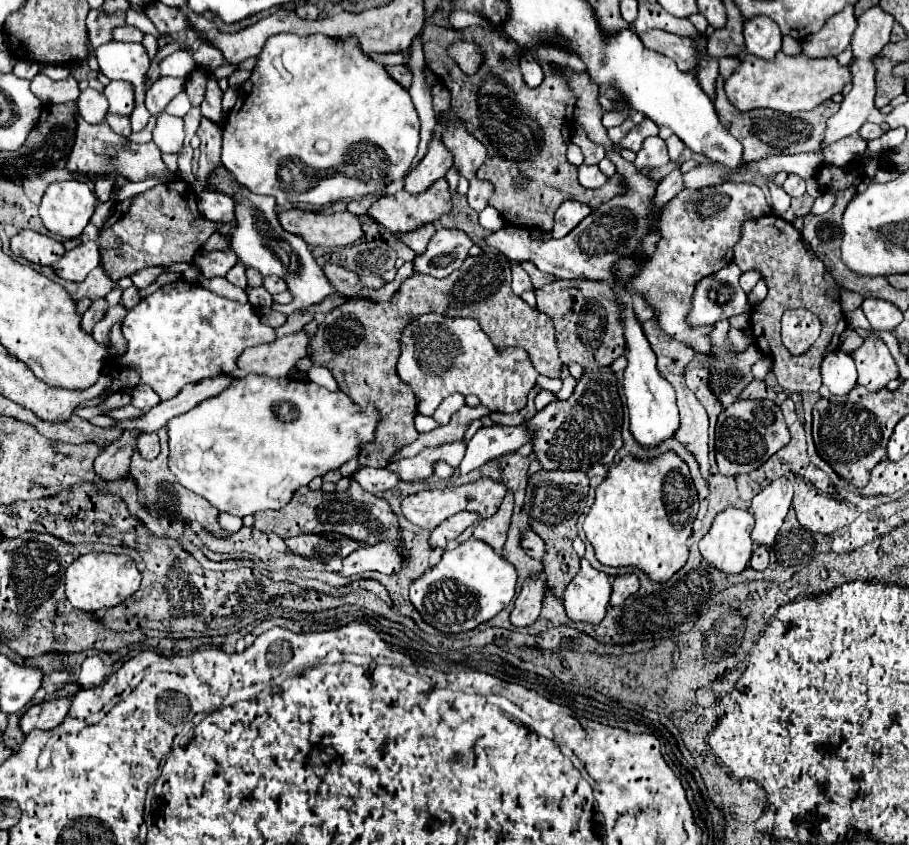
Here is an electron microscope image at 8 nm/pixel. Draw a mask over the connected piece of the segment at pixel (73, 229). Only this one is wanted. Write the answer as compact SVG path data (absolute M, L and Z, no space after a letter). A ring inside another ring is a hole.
M51 182L43 194L39 216L49 232L79 238L93 216L95 204L95 196L85 182Z

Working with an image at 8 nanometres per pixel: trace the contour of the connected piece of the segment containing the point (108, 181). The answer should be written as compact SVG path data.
M97 176L93 182L95 182L95 192L99 194L99 202L105 202L113 188L113 176Z

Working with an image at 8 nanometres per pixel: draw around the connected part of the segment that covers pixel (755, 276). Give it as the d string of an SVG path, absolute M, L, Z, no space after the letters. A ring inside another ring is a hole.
M748 271L741 275L739 284L746 294L750 293L755 284L761 279L761 275L757 271Z

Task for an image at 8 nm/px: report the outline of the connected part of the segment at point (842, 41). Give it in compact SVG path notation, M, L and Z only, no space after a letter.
M847 6L845 10L829 18L819 32L803 40L803 54L813 58L839 56L849 46L855 26L857 20L853 16L853 6Z

